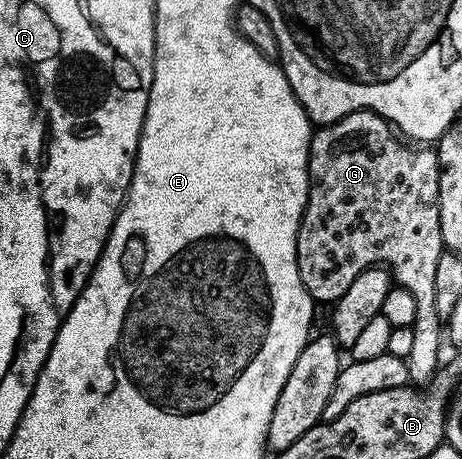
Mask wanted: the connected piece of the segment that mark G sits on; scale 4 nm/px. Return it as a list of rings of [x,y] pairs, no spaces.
[[[359,109],[342,119],[338,119],[332,125],[321,125],[313,132],[312,142],[308,148],[308,205],[304,209],[304,214],[300,220],[300,230],[296,236],[298,275],[304,286],[308,288],[308,294],[312,296],[313,302],[328,301],[327,303],[335,303],[339,297],[346,295],[350,283],[354,283],[354,279],[358,279],[358,275],[362,275],[362,271],[373,267],[387,267],[391,272],[393,282],[406,287],[406,291],[410,291],[414,295],[414,301],[417,304],[417,314],[412,324],[413,346],[410,347],[410,355],[406,360],[409,382],[418,387],[429,383],[433,374],[440,367],[438,361],[440,359],[440,345],[444,343],[444,325],[434,308],[434,274],[438,268],[438,259],[445,251],[442,227],[440,226],[440,159],[435,148],[417,147],[415,144],[405,143],[398,136],[397,130],[383,117],[373,113],[371,109]]]

